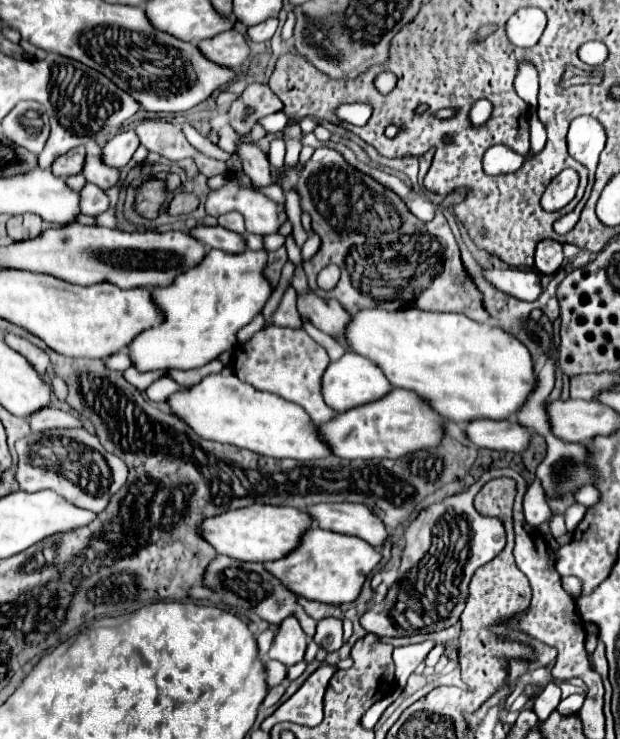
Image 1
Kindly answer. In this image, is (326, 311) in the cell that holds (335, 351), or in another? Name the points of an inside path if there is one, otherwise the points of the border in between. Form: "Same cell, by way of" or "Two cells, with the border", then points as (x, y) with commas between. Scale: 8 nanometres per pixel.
Two cells, with the border (310, 323), (315, 325), (320, 331), (336, 339), (347, 351)

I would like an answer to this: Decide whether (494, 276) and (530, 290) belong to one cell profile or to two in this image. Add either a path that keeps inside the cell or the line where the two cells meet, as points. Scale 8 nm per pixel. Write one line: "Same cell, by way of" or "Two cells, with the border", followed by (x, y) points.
Same cell, by way of (516, 280)

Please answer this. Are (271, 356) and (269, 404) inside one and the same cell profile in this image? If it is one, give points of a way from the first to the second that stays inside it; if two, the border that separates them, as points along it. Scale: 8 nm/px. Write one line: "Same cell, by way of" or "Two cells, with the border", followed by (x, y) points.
Two cells, with the border (233, 368), (234, 373), (242, 383), (252, 385), (258, 391), (279, 395), (282, 399), (286, 399), (286, 401), (300, 405), (317, 425)

